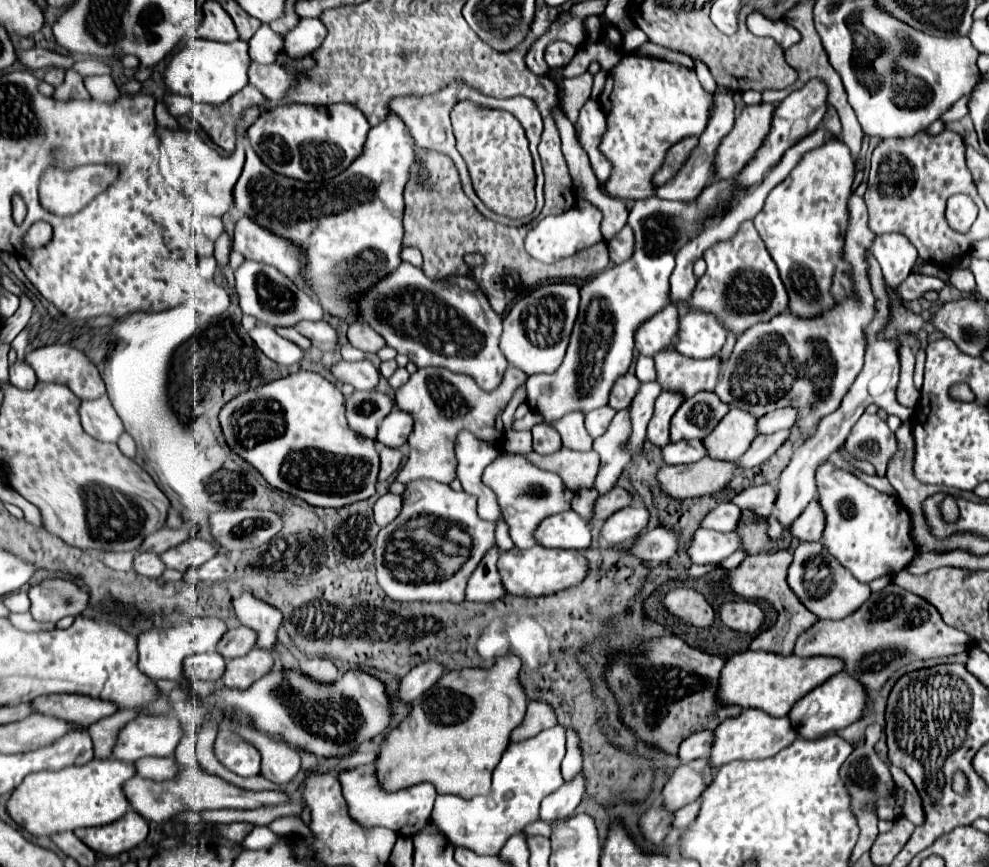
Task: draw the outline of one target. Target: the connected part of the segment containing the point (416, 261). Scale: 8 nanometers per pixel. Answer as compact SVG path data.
M402 248L400 258L402 258L402 262L408 262L412 266L420 266L422 264L422 254L416 248Z

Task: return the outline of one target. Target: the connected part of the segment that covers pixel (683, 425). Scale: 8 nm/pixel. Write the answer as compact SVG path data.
M698 392L692 398L686 398L678 412L672 416L670 424L670 442L682 438L702 440L716 424L726 416L730 408L718 400L714 392Z

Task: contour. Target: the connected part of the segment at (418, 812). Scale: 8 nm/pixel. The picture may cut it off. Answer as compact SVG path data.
M372 764L360 765L354 770L340 772L338 780L342 784L342 792L348 802L348 814L350 818L356 818L360 826L366 826L366 828L382 826L382 828L394 830L400 836L414 836L430 820L430 812L436 800L436 788L428 782L416 784L398 792L384 792L376 782Z

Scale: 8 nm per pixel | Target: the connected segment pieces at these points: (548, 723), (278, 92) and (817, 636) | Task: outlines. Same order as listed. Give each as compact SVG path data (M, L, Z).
M528 702L526 716L518 728L512 730L510 742L522 742L526 738L536 736L538 732L552 728L556 724L556 716L550 704L546 702Z
M252 62L248 74L250 84L272 100L284 98L286 92L294 86L294 76L290 76L284 68L280 68L278 62L272 62L270 66L258 66L256 62Z
M890 582L880 592L872 592L870 600L866 600L854 614L842 620L818 620L814 626L798 634L792 652L800 658L840 658L844 662L842 672L862 682L866 700L872 702L880 686L900 666L912 660L930 660L966 652L970 642L972 638L966 632L948 626L930 602L924 602L922 598Z

